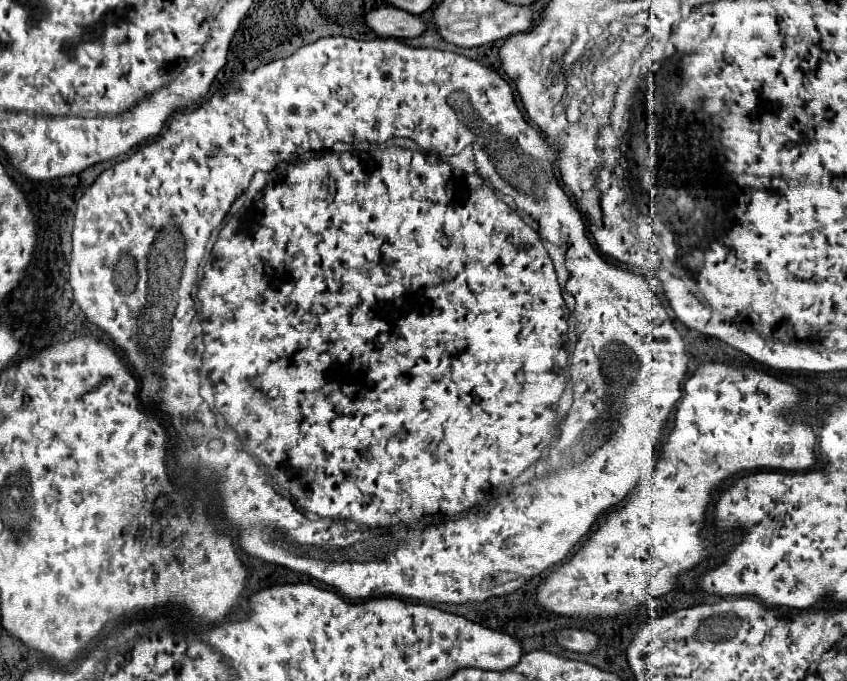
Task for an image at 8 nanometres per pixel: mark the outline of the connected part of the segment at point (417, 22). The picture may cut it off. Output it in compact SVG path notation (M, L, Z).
M380 7L366 13L364 23L378 35L378 37L392 37L392 39L410 39L424 33L426 25L418 15L394 9L394 7Z

